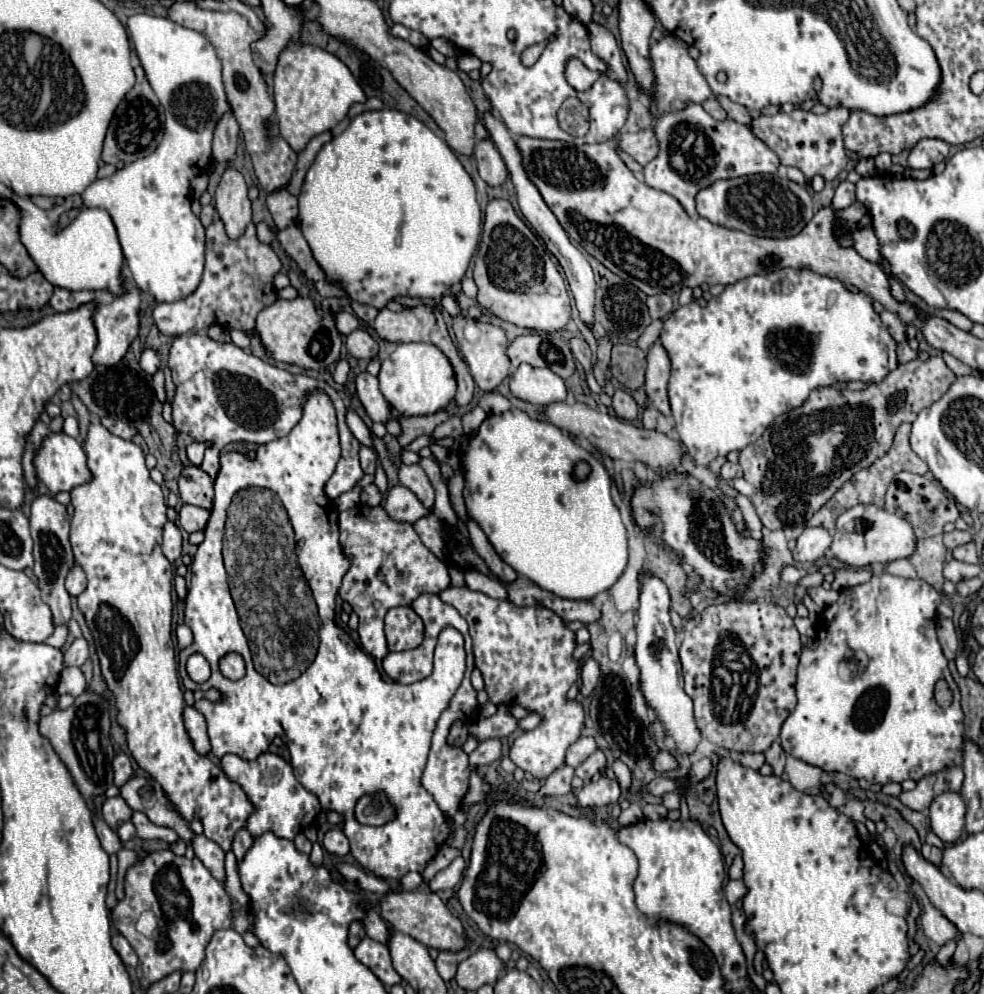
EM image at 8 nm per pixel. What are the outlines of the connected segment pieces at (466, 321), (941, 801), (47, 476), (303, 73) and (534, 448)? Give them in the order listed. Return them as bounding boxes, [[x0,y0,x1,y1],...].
[[454,317,510,391],[930,793,966,843],[34,433,92,493],[272,45,366,153],[460,409,628,599]]

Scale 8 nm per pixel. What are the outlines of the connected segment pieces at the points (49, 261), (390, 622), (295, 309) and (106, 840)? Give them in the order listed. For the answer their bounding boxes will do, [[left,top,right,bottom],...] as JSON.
[[12,195,124,295],[386,607,424,651],[256,297,342,371],[94,813,122,855]]

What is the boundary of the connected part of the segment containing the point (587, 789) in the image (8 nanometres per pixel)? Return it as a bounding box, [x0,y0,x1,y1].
[578,777,622,807]

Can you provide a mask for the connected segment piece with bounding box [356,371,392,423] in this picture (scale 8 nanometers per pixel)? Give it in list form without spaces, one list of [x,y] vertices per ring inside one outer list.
[[[360,373],[356,377],[356,393],[358,393],[358,399],[360,403],[364,405],[364,411],[368,413],[368,417],[372,421],[380,421],[380,423],[386,423],[390,417],[392,417],[392,411],[390,411],[390,405],[386,403],[384,395],[380,393],[378,389],[378,379],[372,377],[370,373]]]

